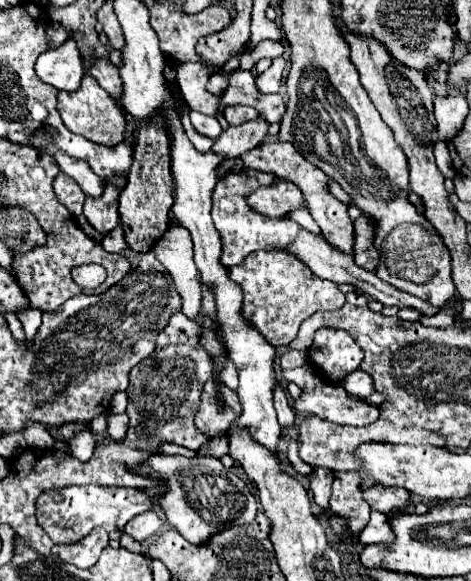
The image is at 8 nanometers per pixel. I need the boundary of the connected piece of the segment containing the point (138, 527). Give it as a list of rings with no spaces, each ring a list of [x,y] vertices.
[[[146,511],[144,515],[138,515],[136,519],[128,521],[128,527],[124,527],[124,533],[128,533],[130,537],[134,537],[136,541],[146,541],[148,537],[152,537],[158,529],[160,529],[162,521],[158,517],[156,511]]]

